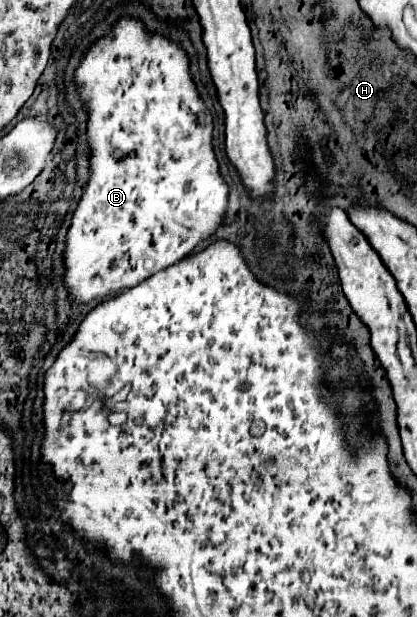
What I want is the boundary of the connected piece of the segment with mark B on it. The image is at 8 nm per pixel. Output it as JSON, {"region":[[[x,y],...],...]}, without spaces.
{"region":[[[123,17],[113,25],[113,35],[99,41],[97,45],[93,45],[89,49],[89,53],[83,57],[83,61],[81,61],[77,73],[75,73],[75,83],[79,87],[81,101],[85,101],[87,107],[89,107],[87,137],[89,137],[89,147],[91,147],[91,179],[89,179],[89,185],[87,185],[83,197],[81,197],[81,203],[79,203],[75,215],[73,215],[73,223],[71,223],[69,233],[67,233],[65,287],[75,301],[89,303],[95,297],[105,297],[105,295],[117,293],[119,289],[131,289],[131,287],[139,285],[141,281],[155,275],[157,271],[161,271],[169,265],[175,265],[179,259],[189,255],[191,249],[195,249],[199,243],[209,241],[211,235],[215,233],[215,229],[221,225],[223,211],[227,207],[229,187],[219,173],[219,165],[217,165],[217,159],[215,159],[215,153],[213,153],[213,147],[211,147],[213,115],[209,113],[209,109],[201,101],[201,97],[199,97],[199,93],[197,93],[197,89],[191,81],[189,57],[179,45],[175,45],[169,39],[153,37],[151,33],[145,31],[141,21],[137,21],[133,17]]]}

